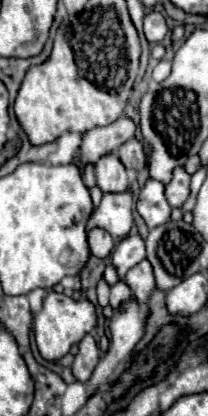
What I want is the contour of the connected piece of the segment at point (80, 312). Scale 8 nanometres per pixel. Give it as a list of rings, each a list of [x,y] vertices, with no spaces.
[[[48,292],[44,298],[44,306],[40,312],[34,314],[34,340],[38,344],[38,350],[44,360],[56,362],[62,356],[70,352],[74,344],[82,340],[84,334],[88,334],[96,324],[96,310],[88,300],[72,300],[66,294],[60,292]]]

